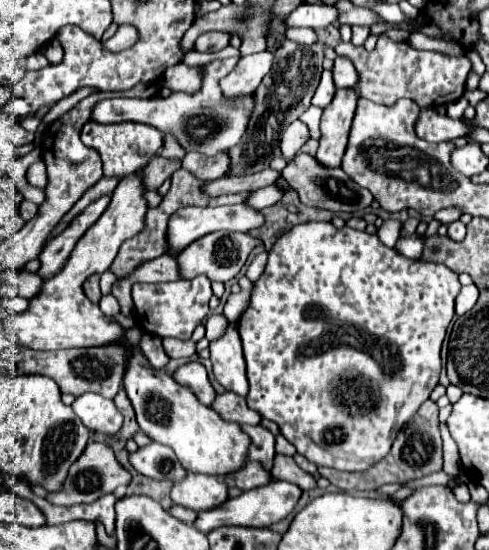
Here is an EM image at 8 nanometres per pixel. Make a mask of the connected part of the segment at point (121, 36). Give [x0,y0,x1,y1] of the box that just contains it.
[102,24,138,52]

